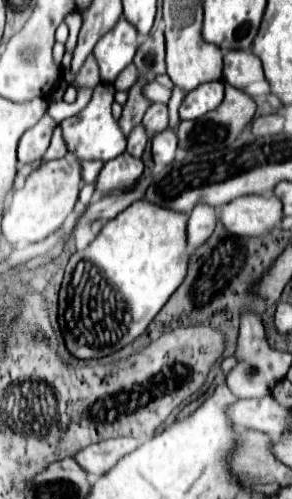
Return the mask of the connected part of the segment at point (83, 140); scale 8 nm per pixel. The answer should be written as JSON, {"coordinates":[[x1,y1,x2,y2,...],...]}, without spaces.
{"coordinates":[[100,83,93,91,88,105,72,119,61,122,63,138,67,142,67,150,75,154,79,160,101,160,107,162,125,152,127,136,123,134,119,122,113,118,112,104,116,90,111,84]]}

